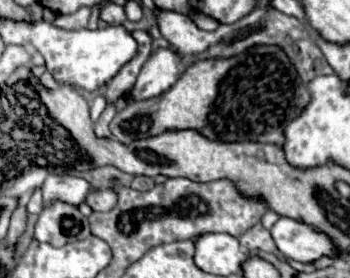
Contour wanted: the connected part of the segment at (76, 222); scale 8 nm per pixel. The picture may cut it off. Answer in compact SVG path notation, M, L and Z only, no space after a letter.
M54 201L54 205L42 207L34 227L34 237L54 247L86 239L88 235L88 219L78 211L78 207L66 205L64 201Z

